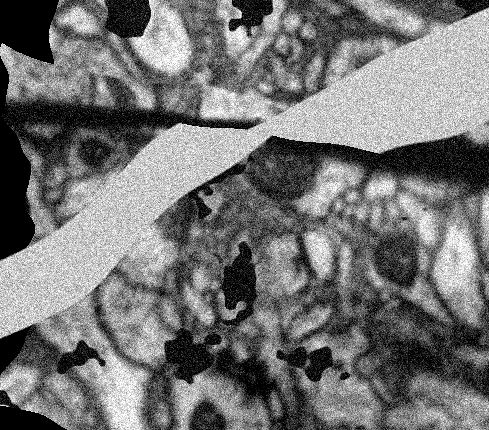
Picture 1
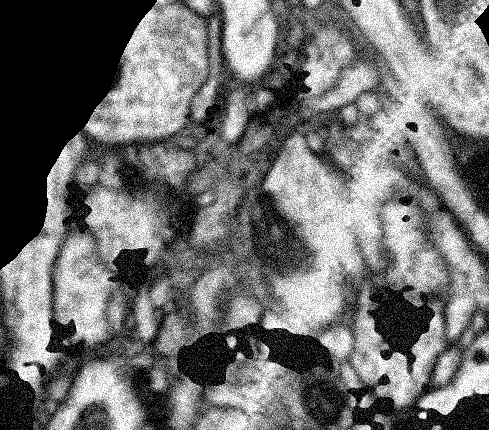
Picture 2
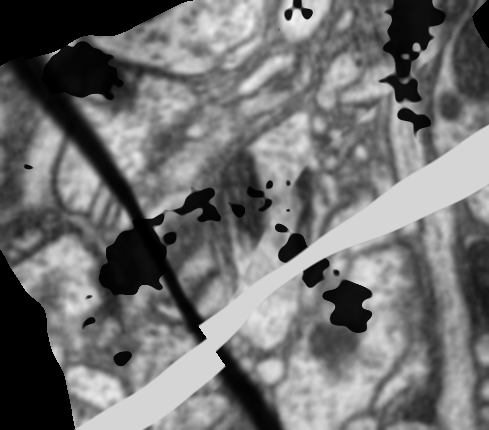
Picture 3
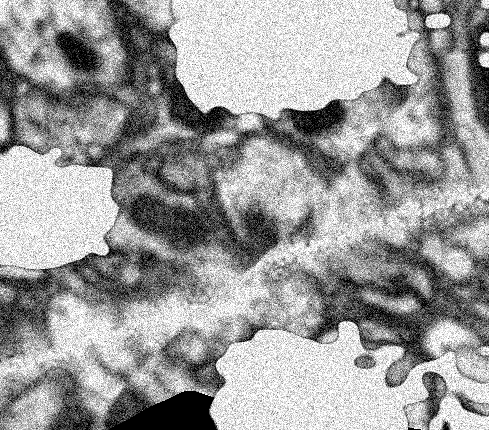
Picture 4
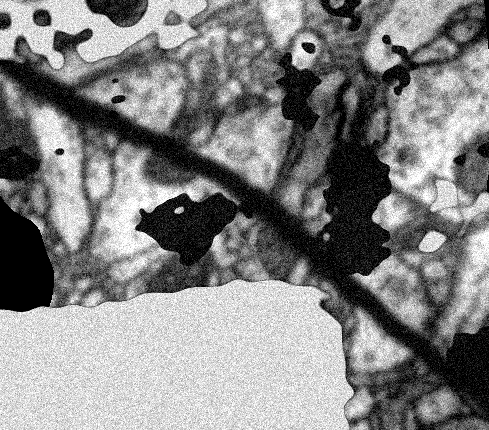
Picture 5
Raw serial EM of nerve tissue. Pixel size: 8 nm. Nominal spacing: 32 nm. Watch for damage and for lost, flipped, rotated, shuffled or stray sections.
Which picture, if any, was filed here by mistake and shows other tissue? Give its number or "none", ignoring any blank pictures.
none

